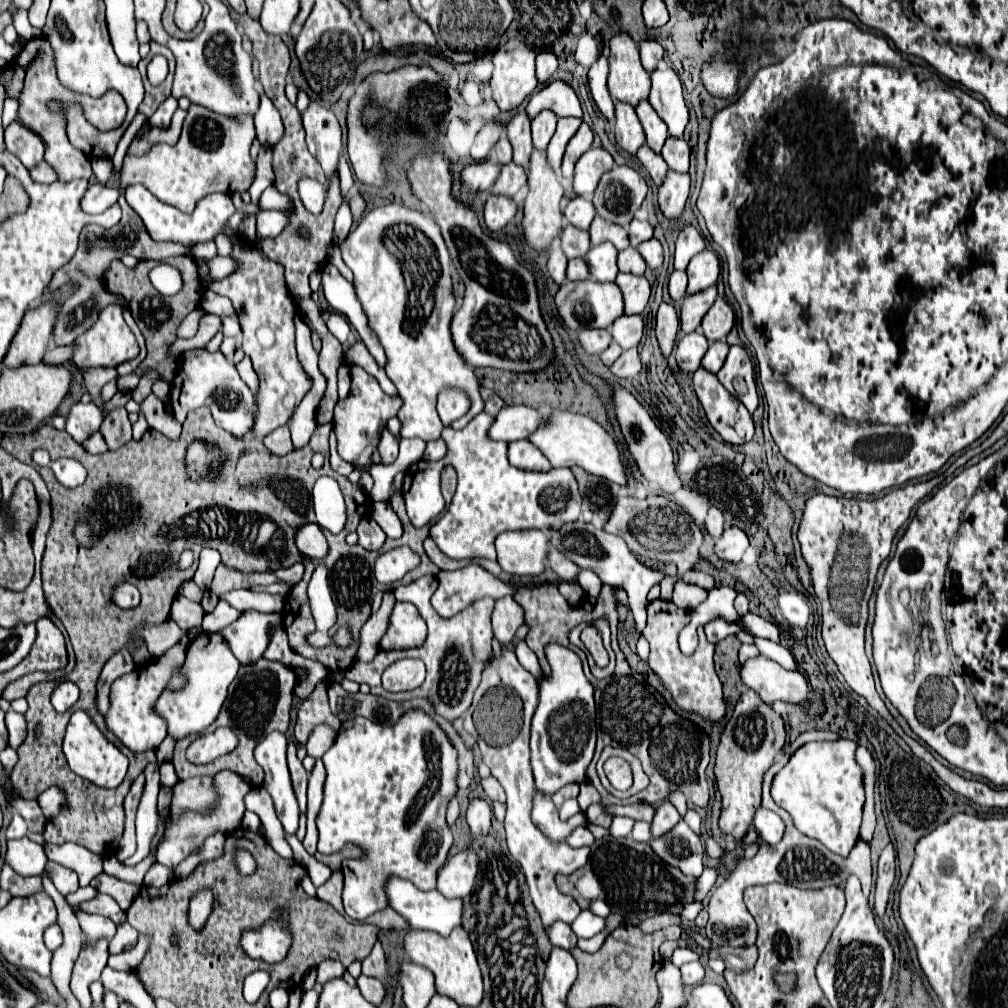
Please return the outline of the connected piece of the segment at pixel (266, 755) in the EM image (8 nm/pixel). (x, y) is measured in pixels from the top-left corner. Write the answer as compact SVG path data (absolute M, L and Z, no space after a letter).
M271 732L257 744L255 760L265 772L263 788L271 794L277 816L279 816L285 832L295 834L297 822L299 822L299 806L297 806L293 788L291 788L285 750L287 750L285 734Z

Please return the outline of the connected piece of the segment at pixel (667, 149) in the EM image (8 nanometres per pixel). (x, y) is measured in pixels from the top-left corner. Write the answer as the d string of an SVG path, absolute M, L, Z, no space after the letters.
M669 136L665 140L663 150L661 150L661 156L665 158L667 166L675 172L687 172L689 170L689 154L691 154L689 144L683 138L675 138L675 136Z

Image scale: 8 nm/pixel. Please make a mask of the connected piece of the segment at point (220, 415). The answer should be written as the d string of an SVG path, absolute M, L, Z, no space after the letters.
M205 348L185 352L185 354L183 354L183 360L181 360L181 366L179 366L179 370L177 370L177 376L175 376L173 384L171 384L171 404L173 404L173 402L175 402L175 408L173 408L175 412L177 412L179 408L187 408L185 412L189 412L191 408L195 408L195 402L197 402L197 406L209 406L215 424L217 424L219 428L231 432L235 438L247 436L247 434L251 432L251 428L253 428L253 422L255 422L255 394L253 394L253 392L249 390L249 386L241 380L235 364L229 362L229 360L223 356L223 352L213 352L213 354L211 354L211 352L207 352Z

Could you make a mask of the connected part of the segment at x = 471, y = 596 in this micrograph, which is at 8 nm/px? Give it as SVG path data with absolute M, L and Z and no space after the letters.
M469 564L461 570L439 572L439 588L435 592L435 610L443 618L459 614L471 602L485 596L515 596L517 584L507 584L501 578L493 576L479 564Z

